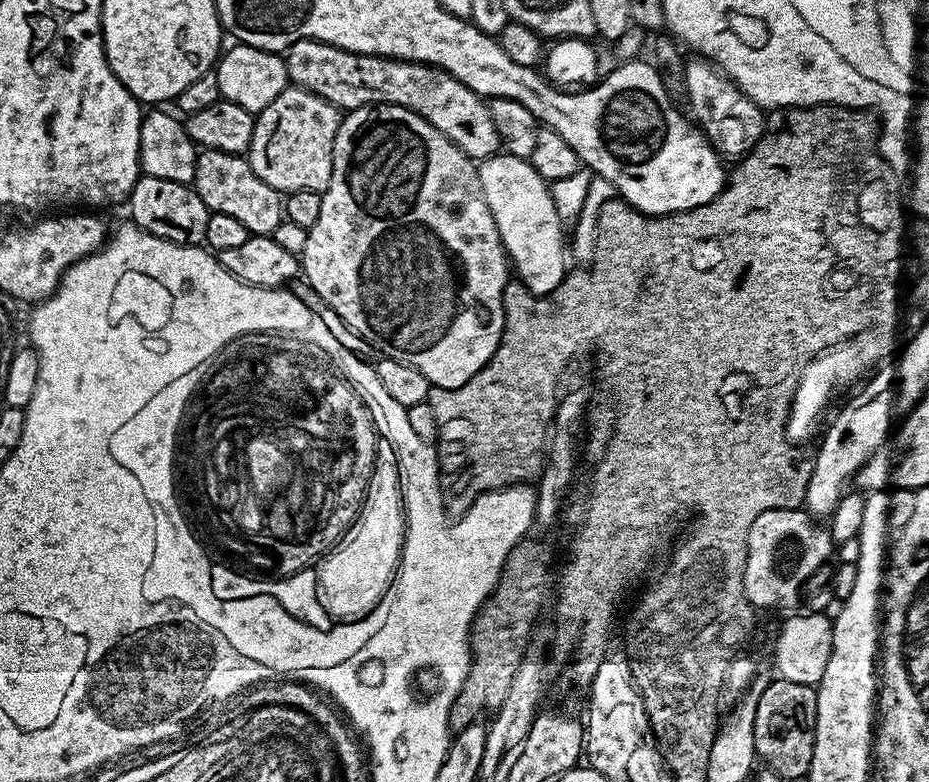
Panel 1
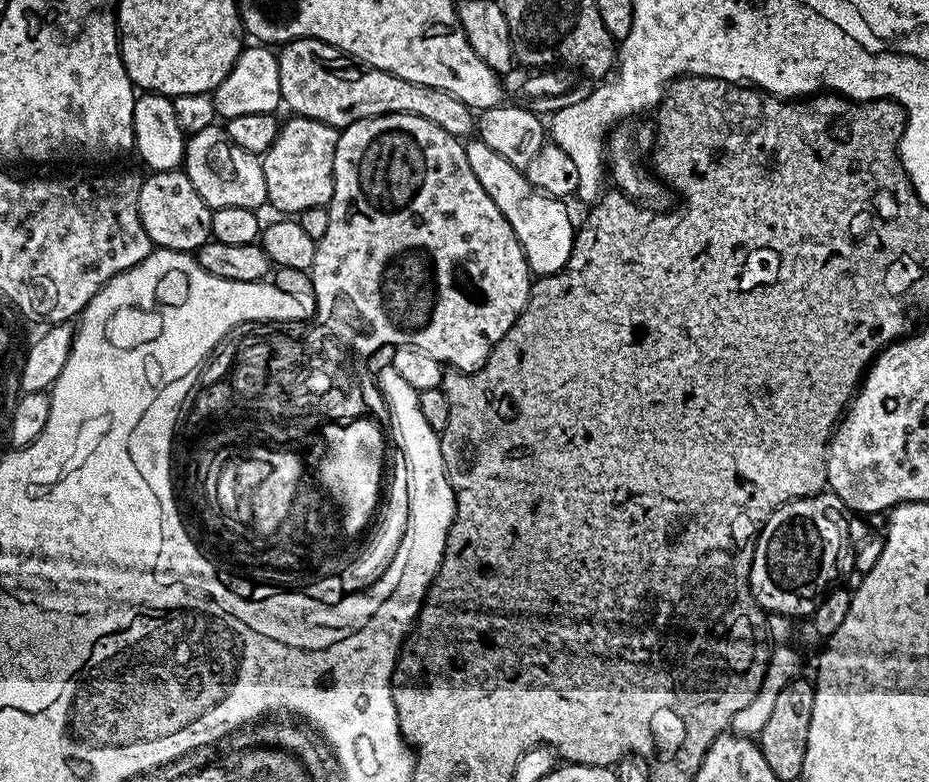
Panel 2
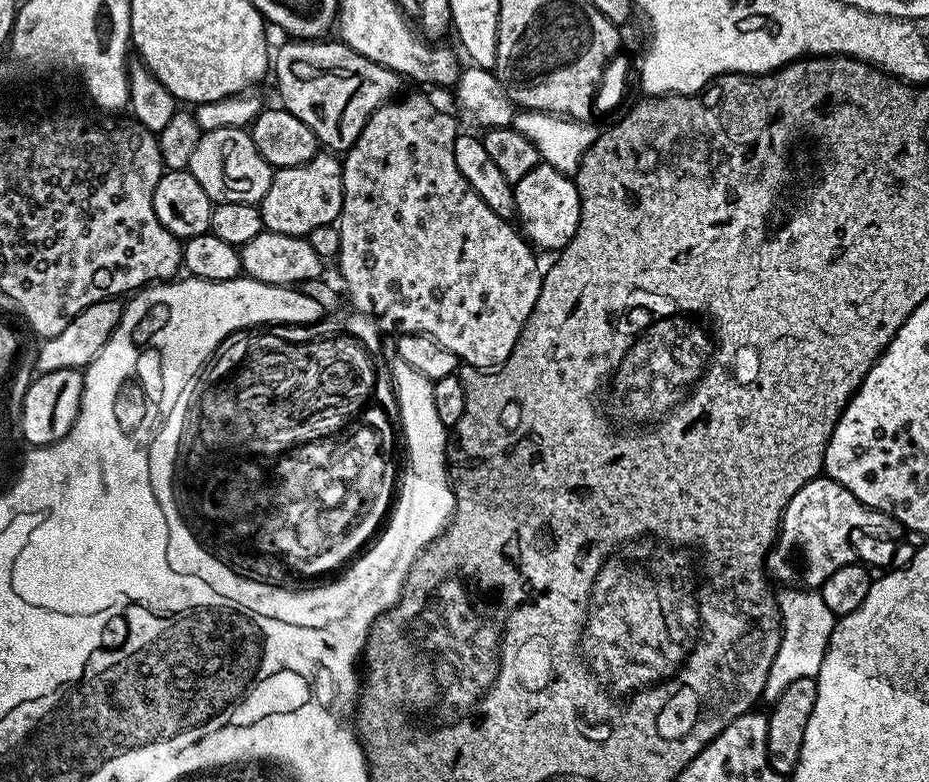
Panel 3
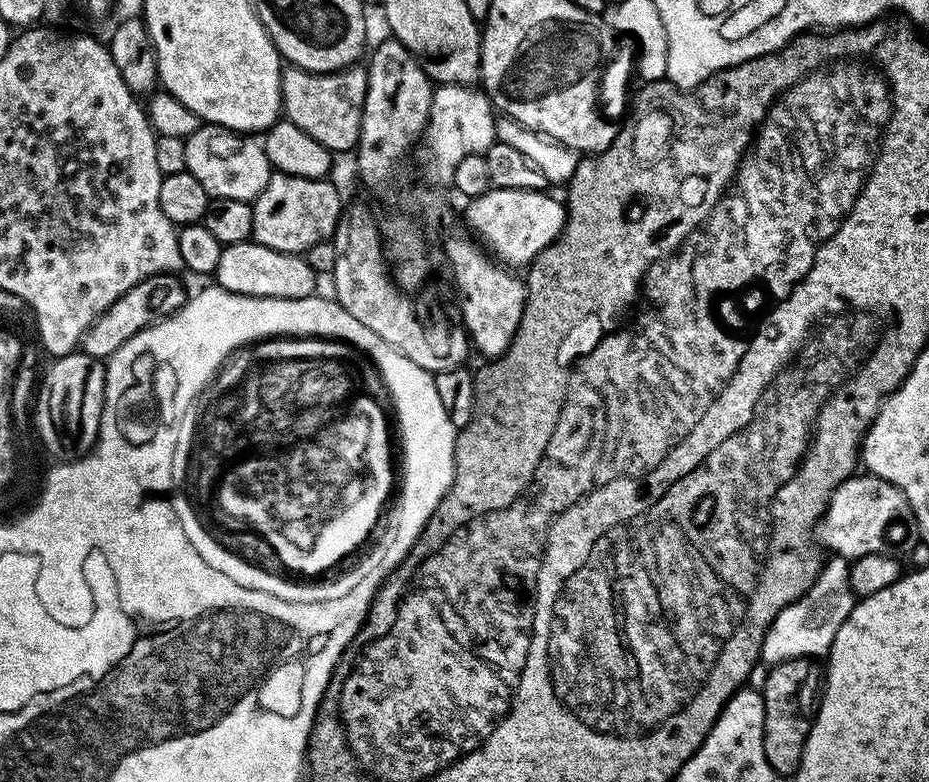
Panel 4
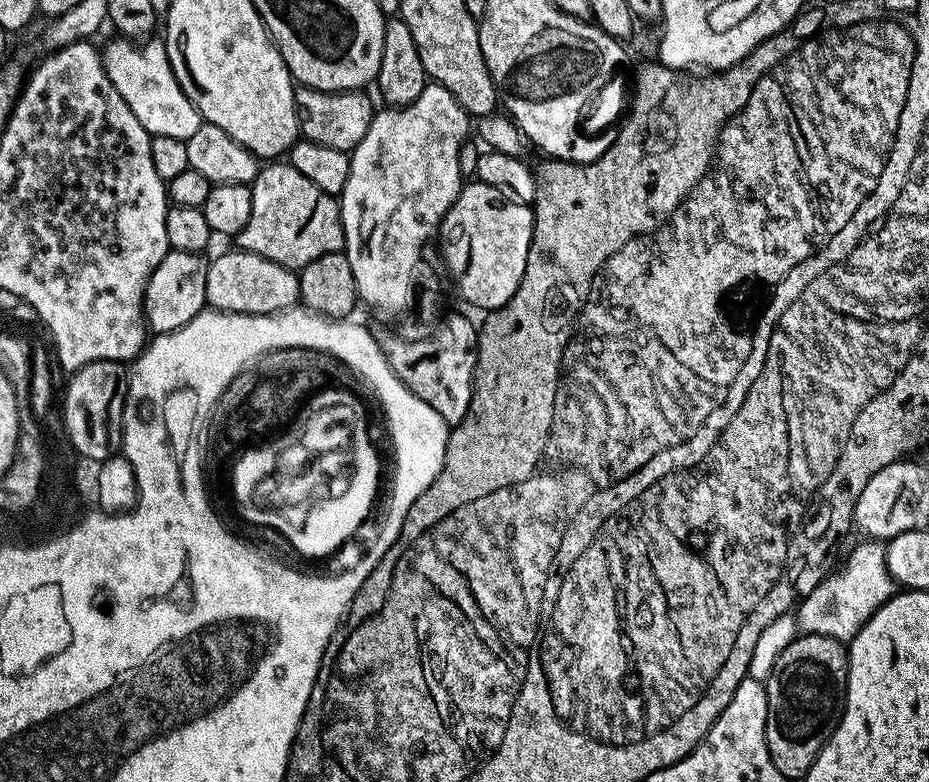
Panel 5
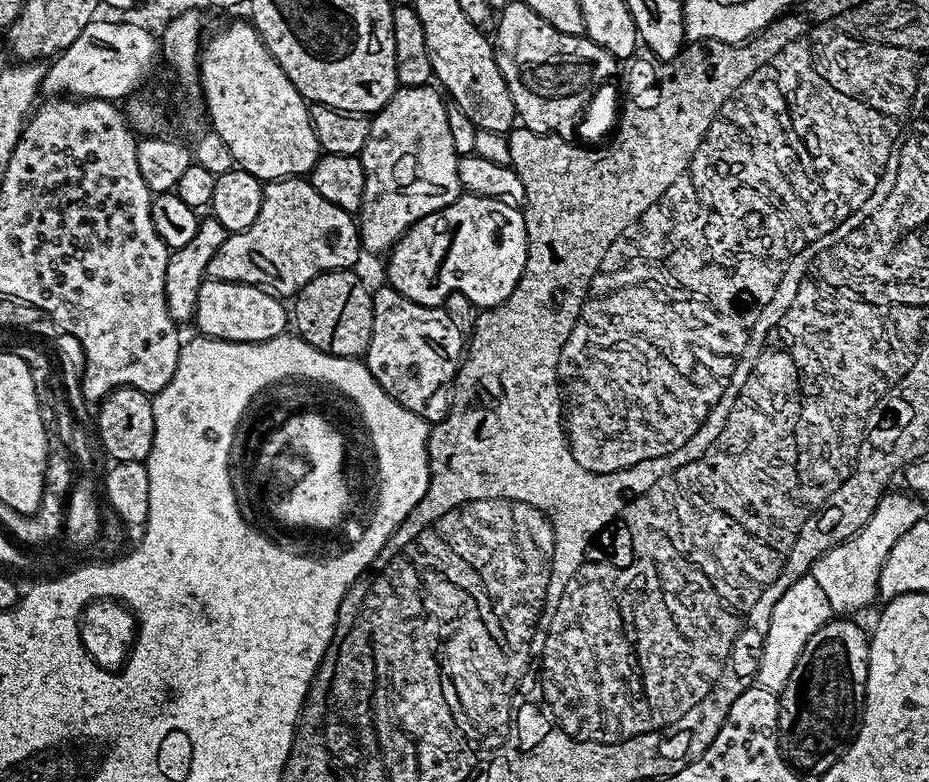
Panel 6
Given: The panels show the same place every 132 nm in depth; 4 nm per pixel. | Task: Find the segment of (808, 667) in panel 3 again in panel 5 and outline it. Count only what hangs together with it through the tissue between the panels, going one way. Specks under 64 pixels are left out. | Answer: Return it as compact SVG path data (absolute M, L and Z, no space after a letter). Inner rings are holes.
M852 552L844 567L817 581L801 599L798 610L800 630L807 635L830 636L849 643L866 621L898 592L898 585L889 574L883 555L878 552Z

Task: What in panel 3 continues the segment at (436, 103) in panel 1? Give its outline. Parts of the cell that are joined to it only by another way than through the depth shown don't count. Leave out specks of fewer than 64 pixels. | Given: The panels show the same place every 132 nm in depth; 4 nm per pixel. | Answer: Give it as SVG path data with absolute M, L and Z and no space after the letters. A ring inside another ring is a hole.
M289 39L289 44L284 44L274 52L274 76L276 72L276 88L280 91L279 103L294 118L306 122L310 130L316 135L317 141L325 149L336 154L347 153L354 146L358 134L366 126L366 122L381 108L389 103L401 91L402 77L394 70L358 54L343 42L331 44L331 39L297 40Z

